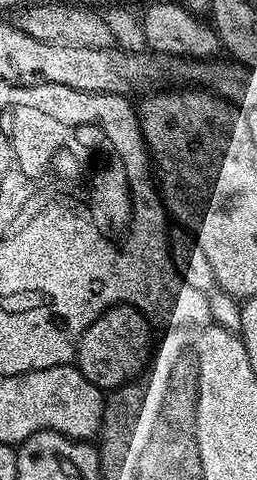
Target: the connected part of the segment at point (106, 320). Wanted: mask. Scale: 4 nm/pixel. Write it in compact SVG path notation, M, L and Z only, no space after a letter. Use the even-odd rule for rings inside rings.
M115 303L108 311L104 311L78 338L76 350L76 368L91 381L97 389L114 391L135 380L147 368L152 356L152 337L150 341L150 325L145 313L129 303Z

